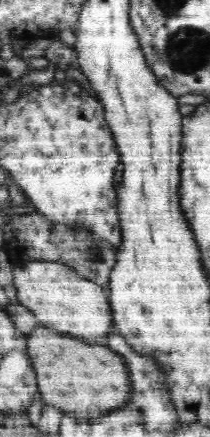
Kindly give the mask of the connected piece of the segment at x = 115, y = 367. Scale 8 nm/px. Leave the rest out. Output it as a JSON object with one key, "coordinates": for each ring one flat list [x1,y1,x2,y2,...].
{"coordinates":[[39,327,27,335,27,353,37,373,39,393,47,405,59,407,67,413,75,413,75,419,89,420,105,415,107,411,125,405,131,393,129,375,123,359,111,349,101,345,89,345,69,335,57,335,49,328]]}

